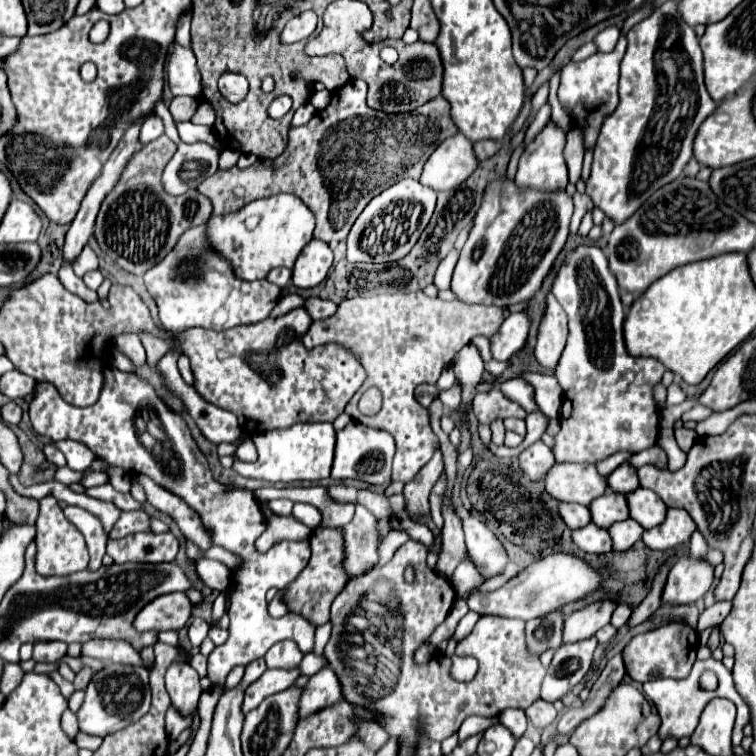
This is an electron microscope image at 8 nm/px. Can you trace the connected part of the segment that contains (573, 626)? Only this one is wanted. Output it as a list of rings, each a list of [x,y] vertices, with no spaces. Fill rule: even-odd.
[[[603,600],[603,602],[593,602],[583,610],[577,610],[571,616],[567,616],[563,626],[563,644],[583,642],[591,638],[599,628],[609,624],[613,610],[615,602]]]

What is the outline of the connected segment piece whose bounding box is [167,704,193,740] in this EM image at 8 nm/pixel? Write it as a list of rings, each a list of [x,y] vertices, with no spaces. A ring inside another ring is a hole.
[[[171,704],[167,710],[167,734],[171,740],[175,740],[185,728],[189,728],[193,724],[193,716],[181,716],[177,714],[177,708]]]

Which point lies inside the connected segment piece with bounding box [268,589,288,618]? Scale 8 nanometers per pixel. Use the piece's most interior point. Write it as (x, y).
(276, 608)

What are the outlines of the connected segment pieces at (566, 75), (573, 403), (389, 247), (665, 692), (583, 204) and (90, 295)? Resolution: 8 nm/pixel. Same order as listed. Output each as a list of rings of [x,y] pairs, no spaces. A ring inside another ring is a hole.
[[[621,36],[613,52],[595,52],[593,56],[585,58],[583,62],[577,62],[577,64],[569,62],[563,66],[557,96],[559,96],[563,110],[571,112],[573,122],[575,124],[579,122],[579,128],[583,130],[585,150],[595,146],[603,122],[607,120],[607,116],[611,116],[615,112],[615,108],[619,104],[617,82],[619,82],[619,64],[623,60],[625,46],[627,46],[627,40],[625,40],[625,36]]]
[[[581,244],[575,252],[565,258],[563,268],[559,270],[553,296],[563,306],[569,316],[569,338],[555,370],[555,376],[565,392],[565,402],[561,406],[561,432],[555,436],[553,456],[557,464],[577,462],[577,464],[595,464],[615,452],[641,452],[657,444],[659,436],[659,414],[651,396],[651,388],[661,382],[665,366],[657,358],[635,358],[627,354],[625,338],[623,338],[623,320],[625,310],[619,298],[619,286],[609,272],[607,258],[601,248],[589,244]]]
[[[405,178],[393,184],[391,188],[383,190],[367,204],[367,208],[355,220],[347,238],[347,260],[349,262],[397,262],[401,256],[407,256],[409,250],[419,240],[425,226],[429,224],[431,214],[435,210],[435,200],[437,200],[437,192],[413,178]],[[373,218],[389,218],[389,222],[385,222],[389,230],[381,234],[381,238],[385,238],[385,246],[381,246],[377,254],[369,254],[369,250],[361,250],[361,238],[365,238],[365,230],[369,230],[369,222],[373,222]]]
[[[709,658],[709,660],[697,660],[693,664],[693,670],[687,678],[683,680],[655,680],[655,682],[645,682],[643,684],[643,692],[645,696],[655,704],[659,716],[661,716],[661,726],[659,726],[659,732],[657,736],[661,740],[667,740],[667,738],[685,738],[685,736],[691,736],[693,730],[697,728],[697,722],[699,722],[699,714],[701,710],[705,708],[705,702],[715,698],[715,696],[721,696],[721,698],[729,698],[735,706],[737,706],[737,720],[735,720],[735,728],[733,728],[733,746],[739,746],[741,744],[741,730],[743,726],[749,722],[749,708],[747,704],[743,702],[743,698],[737,694],[735,686],[733,686],[733,678],[731,678],[731,672],[727,668],[723,668],[721,662]],[[705,670],[711,670],[717,674],[717,680],[719,680],[719,686],[717,690],[703,690],[699,686],[699,676],[705,672]]]
[[[575,194],[573,196],[573,202],[575,202],[575,212],[573,212],[573,218],[571,218],[571,224],[569,224],[569,234],[577,234],[577,228],[579,228],[581,218],[591,208],[594,208],[593,200],[587,194]]]
[[[63,262],[61,270],[59,270],[59,280],[61,280],[61,284],[63,284],[69,292],[73,292],[75,296],[83,298],[85,302],[95,302],[95,300],[97,300],[97,292],[89,290],[89,288],[83,284],[83,280],[81,280],[79,276],[75,276],[75,272],[73,272],[73,268],[71,268],[69,262]]]

